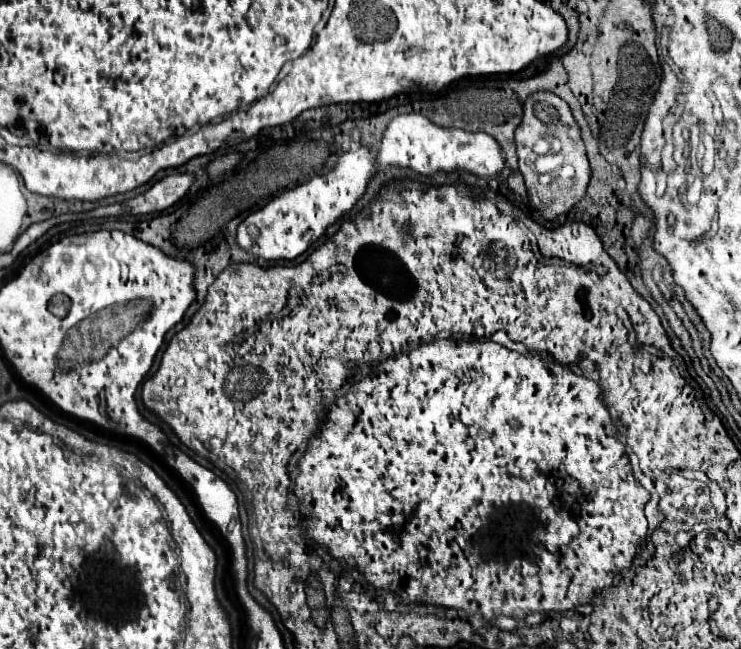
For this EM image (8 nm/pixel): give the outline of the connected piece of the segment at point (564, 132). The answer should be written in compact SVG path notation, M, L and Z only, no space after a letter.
M537 92L529 96L523 120L515 130L515 144L519 170L525 178L533 208L551 222L569 214L571 208L587 194L591 182L591 166L581 138L581 128L575 122L569 104L551 92Z

